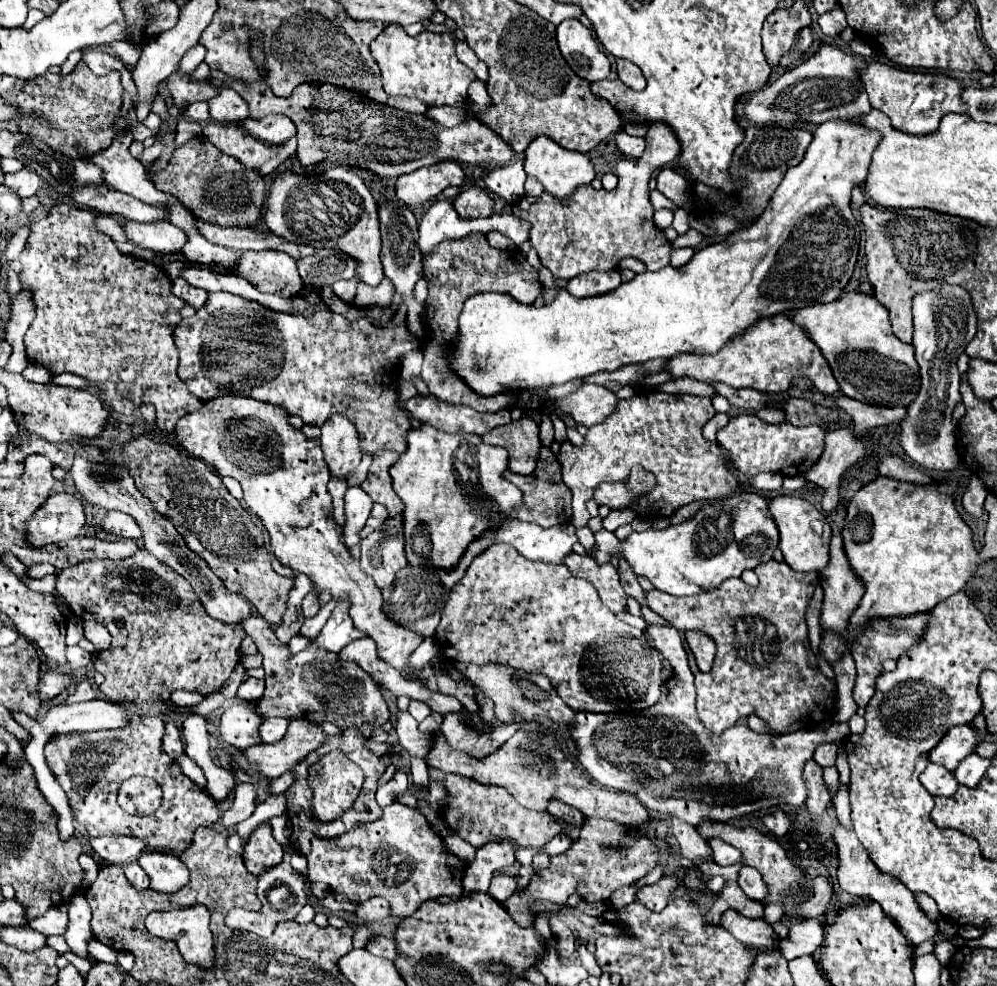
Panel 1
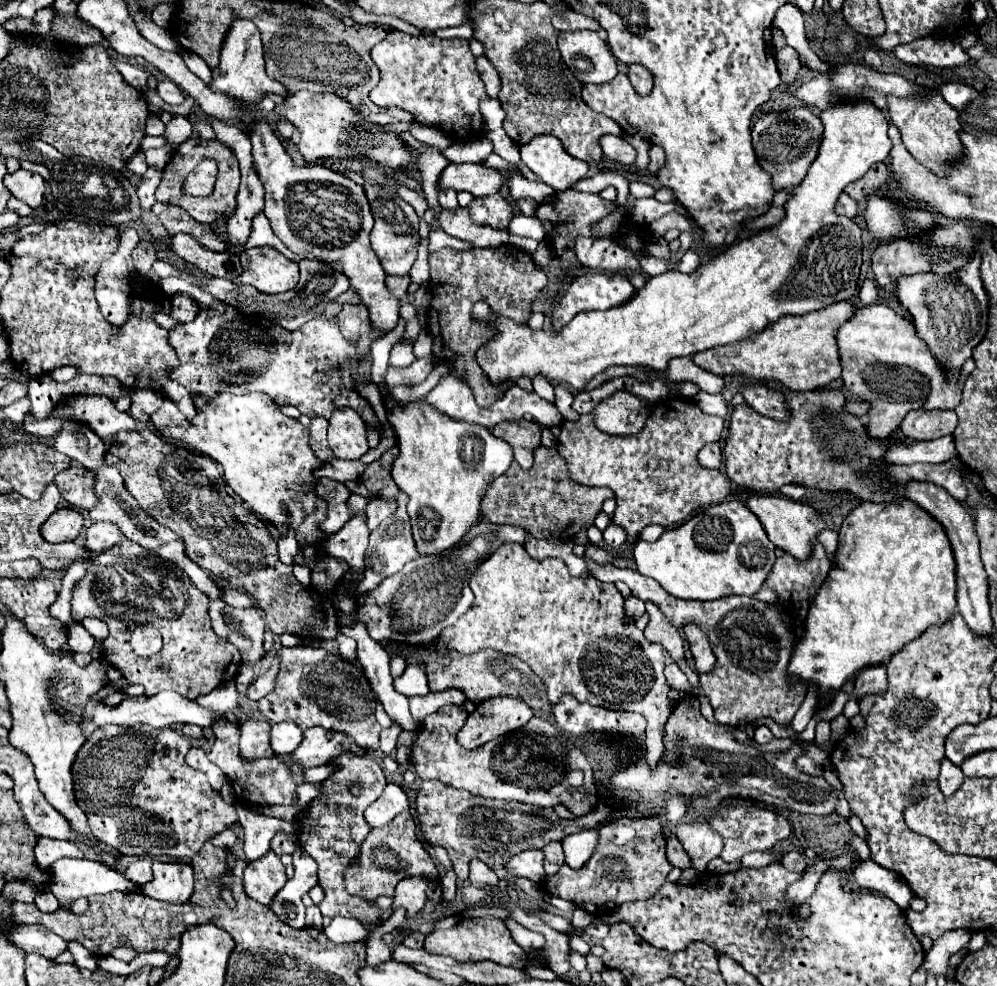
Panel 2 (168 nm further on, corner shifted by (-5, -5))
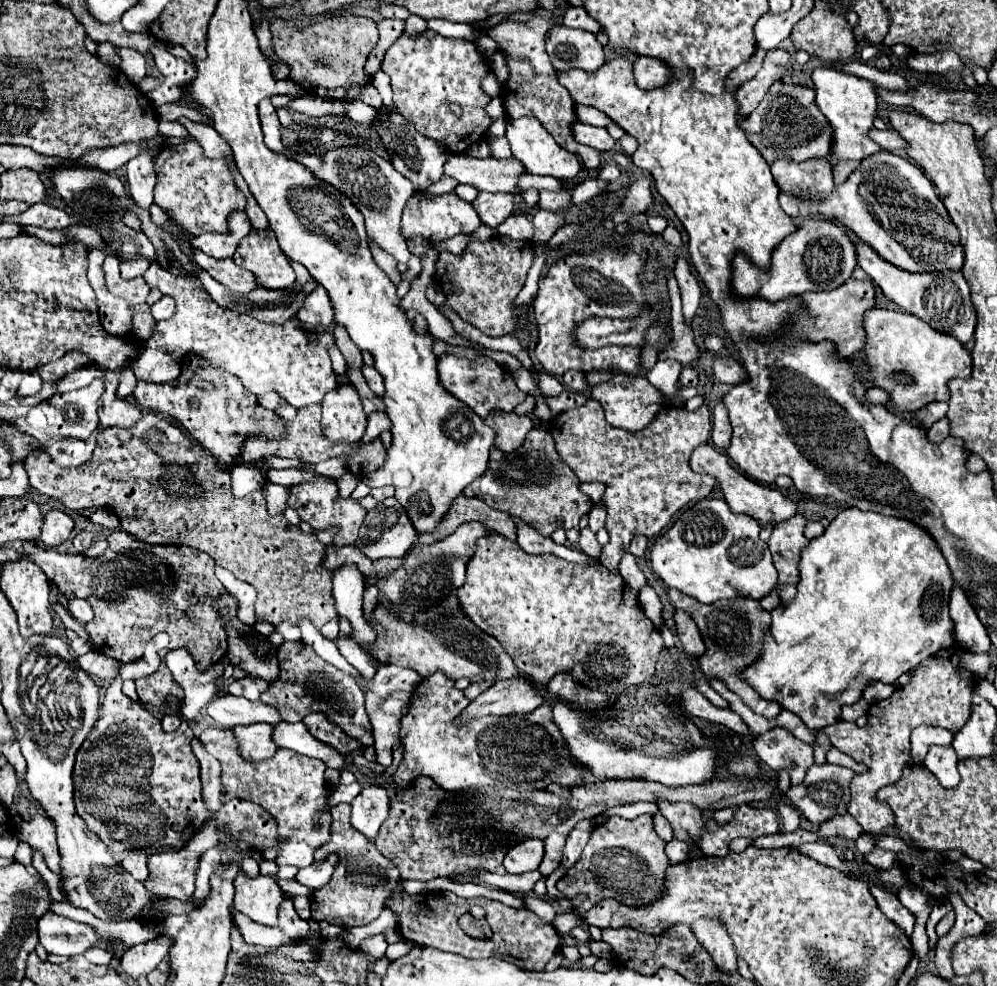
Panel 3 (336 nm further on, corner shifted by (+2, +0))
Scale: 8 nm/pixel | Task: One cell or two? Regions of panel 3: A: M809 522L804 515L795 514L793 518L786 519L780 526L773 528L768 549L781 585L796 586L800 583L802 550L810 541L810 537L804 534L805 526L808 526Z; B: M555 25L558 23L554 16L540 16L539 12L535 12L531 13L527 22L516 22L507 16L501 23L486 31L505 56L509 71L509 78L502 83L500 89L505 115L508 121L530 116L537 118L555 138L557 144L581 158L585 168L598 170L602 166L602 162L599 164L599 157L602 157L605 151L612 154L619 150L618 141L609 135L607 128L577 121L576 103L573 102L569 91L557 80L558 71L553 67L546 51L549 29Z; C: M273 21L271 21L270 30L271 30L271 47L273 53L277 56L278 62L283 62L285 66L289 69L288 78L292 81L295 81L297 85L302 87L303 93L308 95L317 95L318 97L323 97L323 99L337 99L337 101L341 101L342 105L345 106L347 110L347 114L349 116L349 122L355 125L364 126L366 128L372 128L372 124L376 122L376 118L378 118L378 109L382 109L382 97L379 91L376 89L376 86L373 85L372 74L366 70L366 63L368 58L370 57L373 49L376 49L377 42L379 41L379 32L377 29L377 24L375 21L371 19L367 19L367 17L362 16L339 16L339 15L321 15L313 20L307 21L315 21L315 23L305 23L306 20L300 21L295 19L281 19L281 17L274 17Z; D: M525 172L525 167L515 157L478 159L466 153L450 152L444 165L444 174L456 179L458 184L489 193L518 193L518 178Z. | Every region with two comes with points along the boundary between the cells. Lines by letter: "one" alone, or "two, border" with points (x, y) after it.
A: one
B: two, border (577, 121), (571, 127), (572, 135), (579, 142), (596, 148), (601, 154)
C: two, border (342, 102), (358, 99), (377, 110)
D: one

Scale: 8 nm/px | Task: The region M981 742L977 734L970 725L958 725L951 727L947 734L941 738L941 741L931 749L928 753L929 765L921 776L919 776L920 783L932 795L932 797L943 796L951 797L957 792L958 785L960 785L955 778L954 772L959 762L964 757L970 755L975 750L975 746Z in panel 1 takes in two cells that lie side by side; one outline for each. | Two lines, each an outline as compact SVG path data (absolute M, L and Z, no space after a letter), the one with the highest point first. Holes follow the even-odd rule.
M970 725L951 727L941 741L929 751L929 761L942 765L949 772L955 772L959 762L974 752L979 742L980 738Z
M929 762L925 771L921 773L919 779L932 797L951 797L957 792L958 785L960 785L957 778L955 778L954 772L949 772L942 765L931 762Z

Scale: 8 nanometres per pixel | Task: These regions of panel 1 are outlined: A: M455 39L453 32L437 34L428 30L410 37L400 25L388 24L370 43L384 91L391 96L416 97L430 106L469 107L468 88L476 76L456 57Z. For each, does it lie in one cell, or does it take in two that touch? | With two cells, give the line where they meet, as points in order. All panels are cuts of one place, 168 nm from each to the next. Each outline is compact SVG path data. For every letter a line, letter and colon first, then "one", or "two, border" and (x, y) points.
A: one

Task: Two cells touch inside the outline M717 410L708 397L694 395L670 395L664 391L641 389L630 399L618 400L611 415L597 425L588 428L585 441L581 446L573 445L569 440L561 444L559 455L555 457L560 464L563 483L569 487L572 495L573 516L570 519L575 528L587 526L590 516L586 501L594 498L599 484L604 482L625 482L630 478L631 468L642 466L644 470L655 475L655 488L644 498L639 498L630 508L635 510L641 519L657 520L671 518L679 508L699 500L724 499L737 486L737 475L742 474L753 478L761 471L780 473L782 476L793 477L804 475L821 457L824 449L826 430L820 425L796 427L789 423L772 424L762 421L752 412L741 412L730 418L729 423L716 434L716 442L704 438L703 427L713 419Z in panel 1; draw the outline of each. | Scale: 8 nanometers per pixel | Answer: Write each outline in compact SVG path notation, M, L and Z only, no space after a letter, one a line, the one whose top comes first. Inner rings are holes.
M641 389L630 399L618 400L611 415L608 415L597 425L588 428L585 441L581 446L573 445L569 440L561 444L559 455L555 457L560 464L563 483L569 487L572 495L573 516L570 519L575 528L587 526L590 516L586 508L586 501L594 498L594 492L599 484L604 482L625 482L630 478L631 468L642 466L644 470L655 475L655 488L644 498L639 498L630 508L635 510L641 519L657 520L671 518L679 508L699 500L724 499L737 486L738 472L725 457L724 450L717 442L710 442L704 438L703 427L713 419L717 410L708 397L694 395L670 395L664 391Z
M741 412L719 430L716 442L738 474L753 478L761 471L768 471L793 477L804 475L821 457L826 432L820 425L796 427L787 422L772 424L762 421L752 412Z

